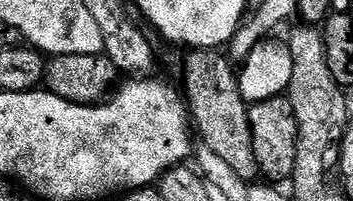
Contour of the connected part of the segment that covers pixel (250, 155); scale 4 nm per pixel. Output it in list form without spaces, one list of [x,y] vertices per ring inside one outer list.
[[[214,49],[190,50],[186,54],[188,57],[183,61],[181,89],[185,94],[185,104],[198,140],[207,145],[218,158],[225,159],[241,179],[251,183],[260,176],[260,171],[253,151],[253,137],[249,127],[247,114],[249,104],[239,90],[236,68],[233,69],[232,62],[226,56],[223,58],[221,54],[222,52]]]

